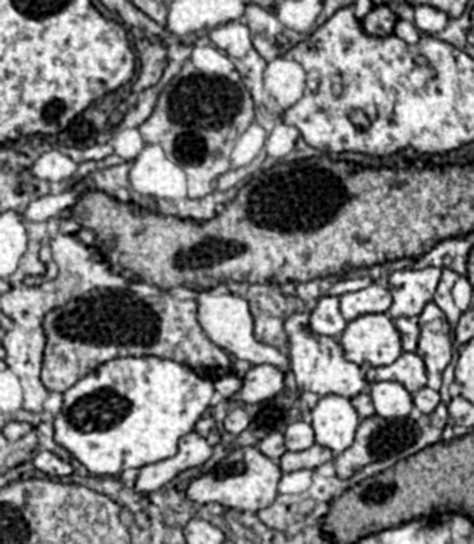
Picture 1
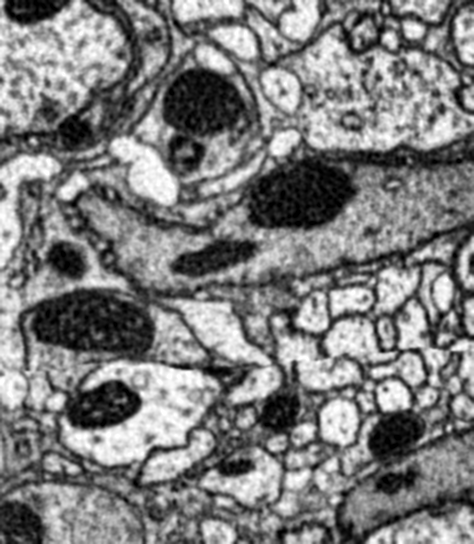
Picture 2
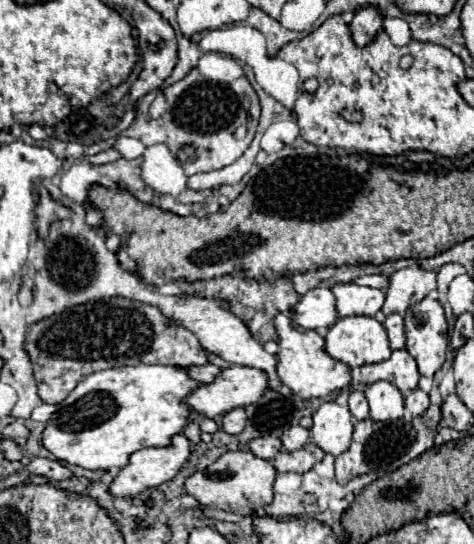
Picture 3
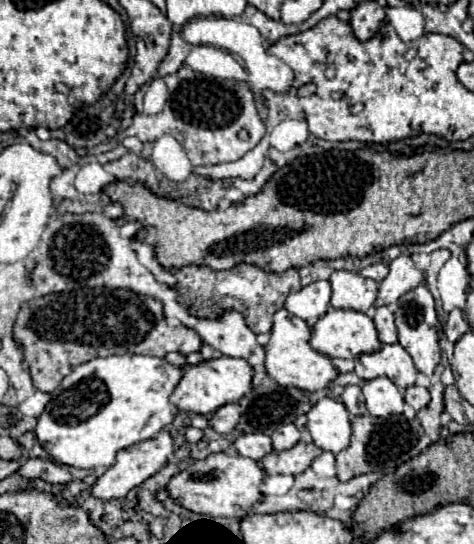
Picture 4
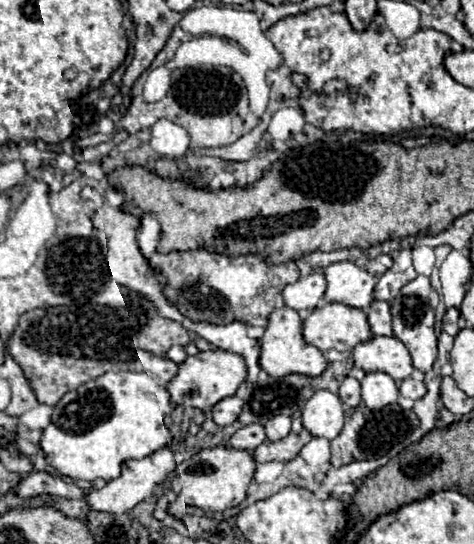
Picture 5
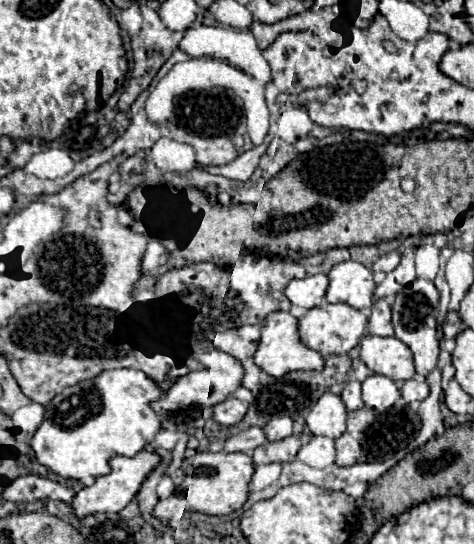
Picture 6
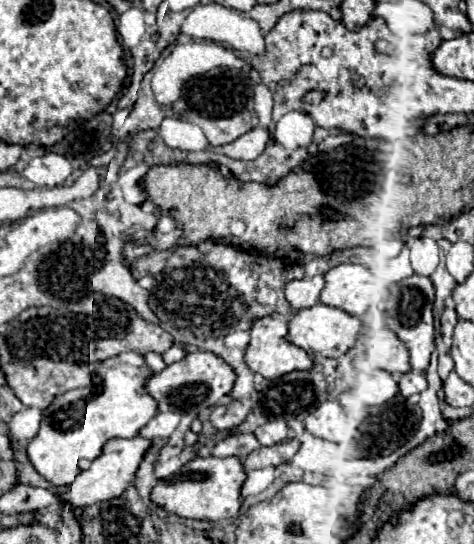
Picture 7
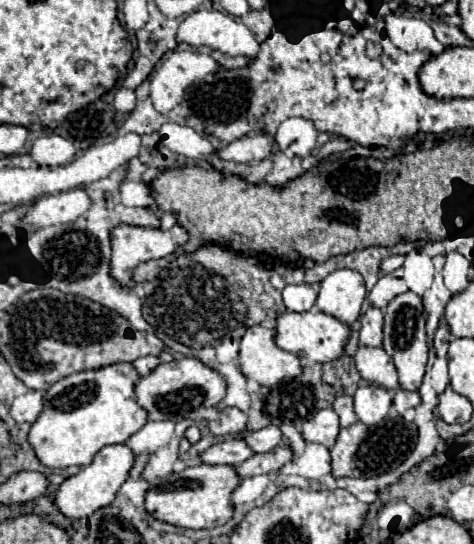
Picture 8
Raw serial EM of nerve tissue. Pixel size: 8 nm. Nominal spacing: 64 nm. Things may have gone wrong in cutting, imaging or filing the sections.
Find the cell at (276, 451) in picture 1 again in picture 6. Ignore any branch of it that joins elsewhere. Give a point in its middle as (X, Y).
(253, 437)

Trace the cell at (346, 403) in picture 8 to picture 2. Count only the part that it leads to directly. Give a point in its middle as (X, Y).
(366, 401)

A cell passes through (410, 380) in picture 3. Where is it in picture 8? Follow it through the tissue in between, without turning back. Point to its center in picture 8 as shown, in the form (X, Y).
(375, 364)

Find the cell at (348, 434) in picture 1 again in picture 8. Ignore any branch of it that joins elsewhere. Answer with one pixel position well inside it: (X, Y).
(324, 429)

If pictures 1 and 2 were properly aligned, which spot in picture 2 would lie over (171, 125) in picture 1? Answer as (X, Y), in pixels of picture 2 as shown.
(167, 126)

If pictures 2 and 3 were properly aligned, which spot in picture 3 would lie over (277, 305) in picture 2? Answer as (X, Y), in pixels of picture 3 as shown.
(280, 304)

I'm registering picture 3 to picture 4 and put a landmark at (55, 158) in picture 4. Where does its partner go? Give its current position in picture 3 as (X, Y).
(46, 157)

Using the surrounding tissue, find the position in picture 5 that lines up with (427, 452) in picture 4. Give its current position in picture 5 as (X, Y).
(422, 440)

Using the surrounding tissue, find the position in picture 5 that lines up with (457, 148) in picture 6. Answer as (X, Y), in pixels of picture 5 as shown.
(452, 147)

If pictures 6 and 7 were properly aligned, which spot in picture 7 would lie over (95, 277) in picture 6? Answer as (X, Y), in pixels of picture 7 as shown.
(100, 259)

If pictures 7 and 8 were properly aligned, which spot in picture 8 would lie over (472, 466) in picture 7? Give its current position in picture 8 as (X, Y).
(468, 483)

